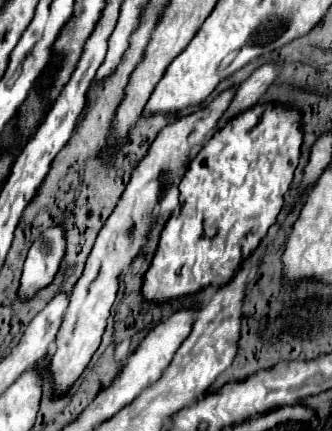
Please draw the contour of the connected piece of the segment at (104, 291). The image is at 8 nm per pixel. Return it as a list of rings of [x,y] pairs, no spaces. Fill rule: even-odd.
[[[234,89],[218,95],[206,109],[200,109],[198,113],[192,113],[188,117],[180,117],[180,121],[164,127],[160,131],[160,135],[156,137],[156,141],[152,143],[144,161],[132,171],[132,179],[130,179],[122,199],[118,201],[114,213],[104,223],[102,231],[98,233],[94,249],[88,257],[88,265],[84,267],[82,277],[74,285],[70,305],[66,309],[60,333],[56,337],[56,353],[54,353],[52,365],[50,365],[50,379],[54,385],[52,397],[64,397],[72,389],[76,379],[82,375],[82,371],[90,363],[92,355],[96,353],[104,327],[106,327],[106,319],[110,315],[112,303],[118,293],[118,275],[120,275],[122,267],[128,265],[136,257],[136,253],[140,251],[140,247],[146,241],[146,235],[150,231],[150,215],[158,203],[160,185],[164,181],[176,179],[178,171],[182,171],[186,167],[192,151],[202,149],[206,135],[216,127],[218,119],[222,117],[224,109],[230,105],[232,97],[234,97]],[[162,171],[168,173],[166,179],[162,179]]]

